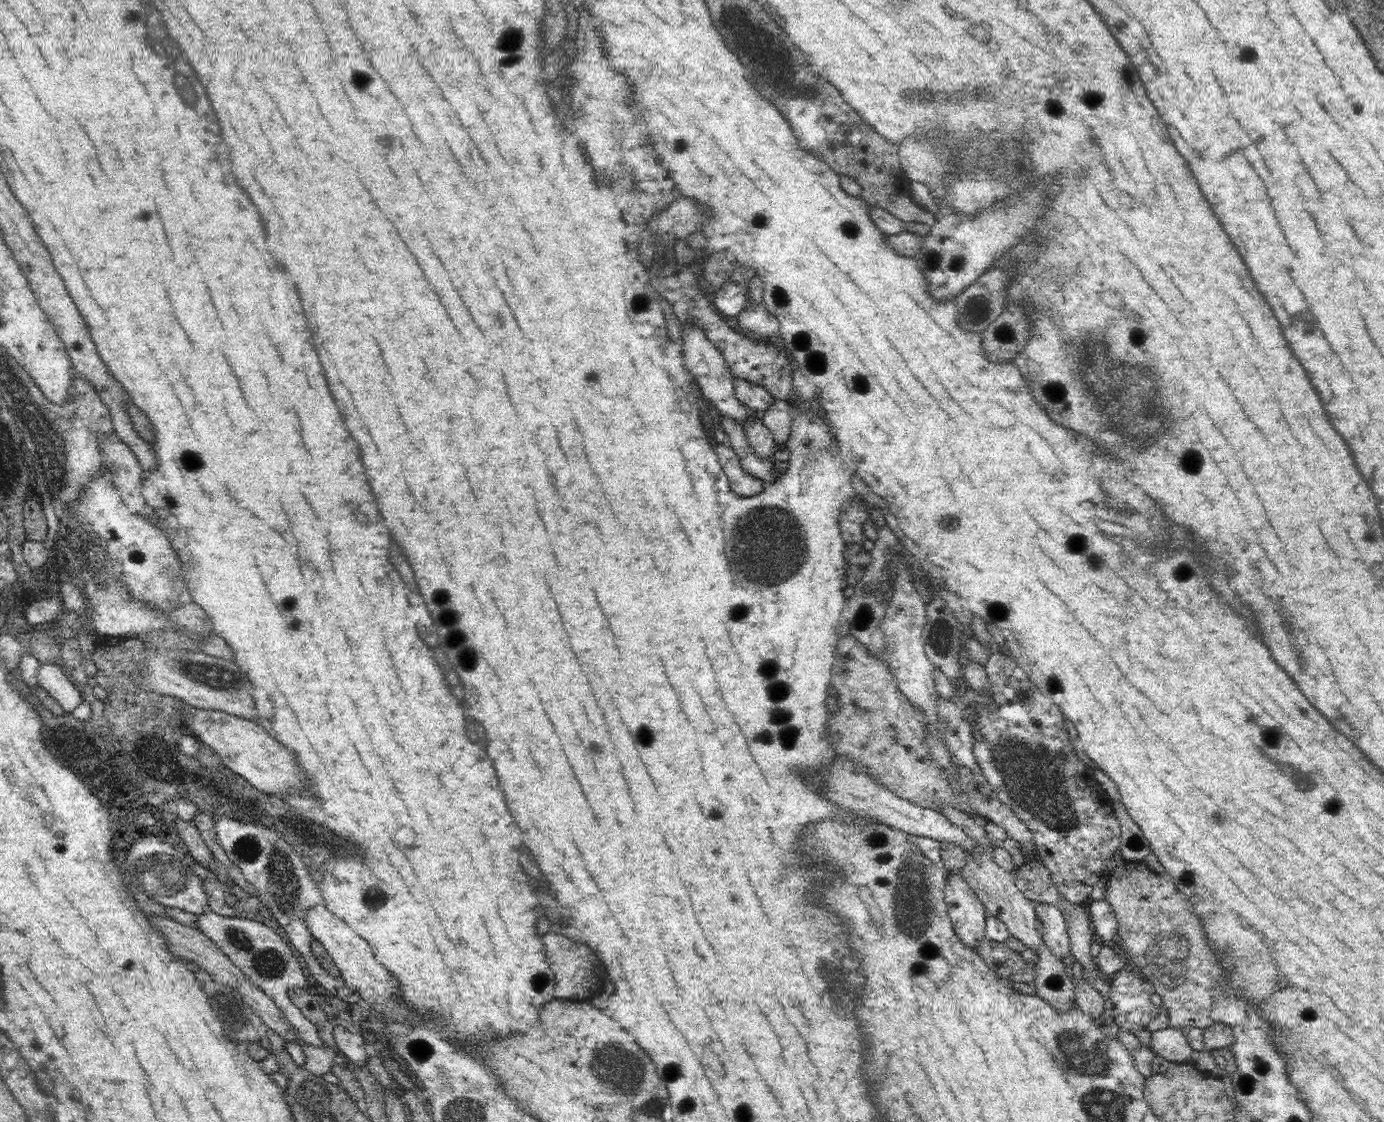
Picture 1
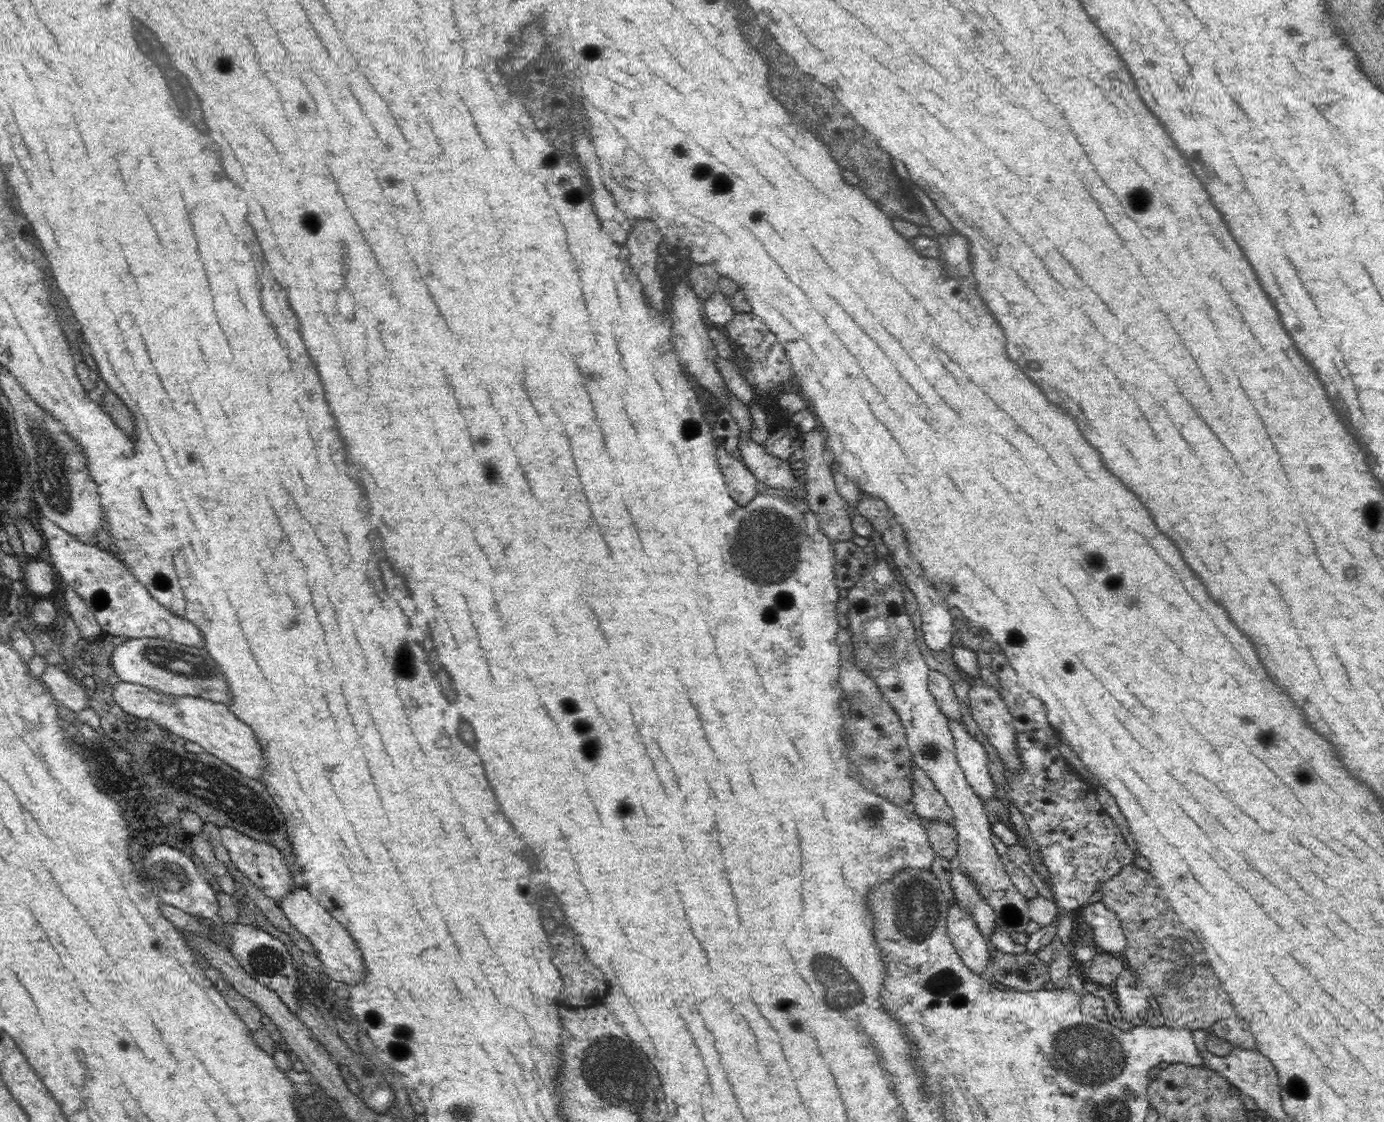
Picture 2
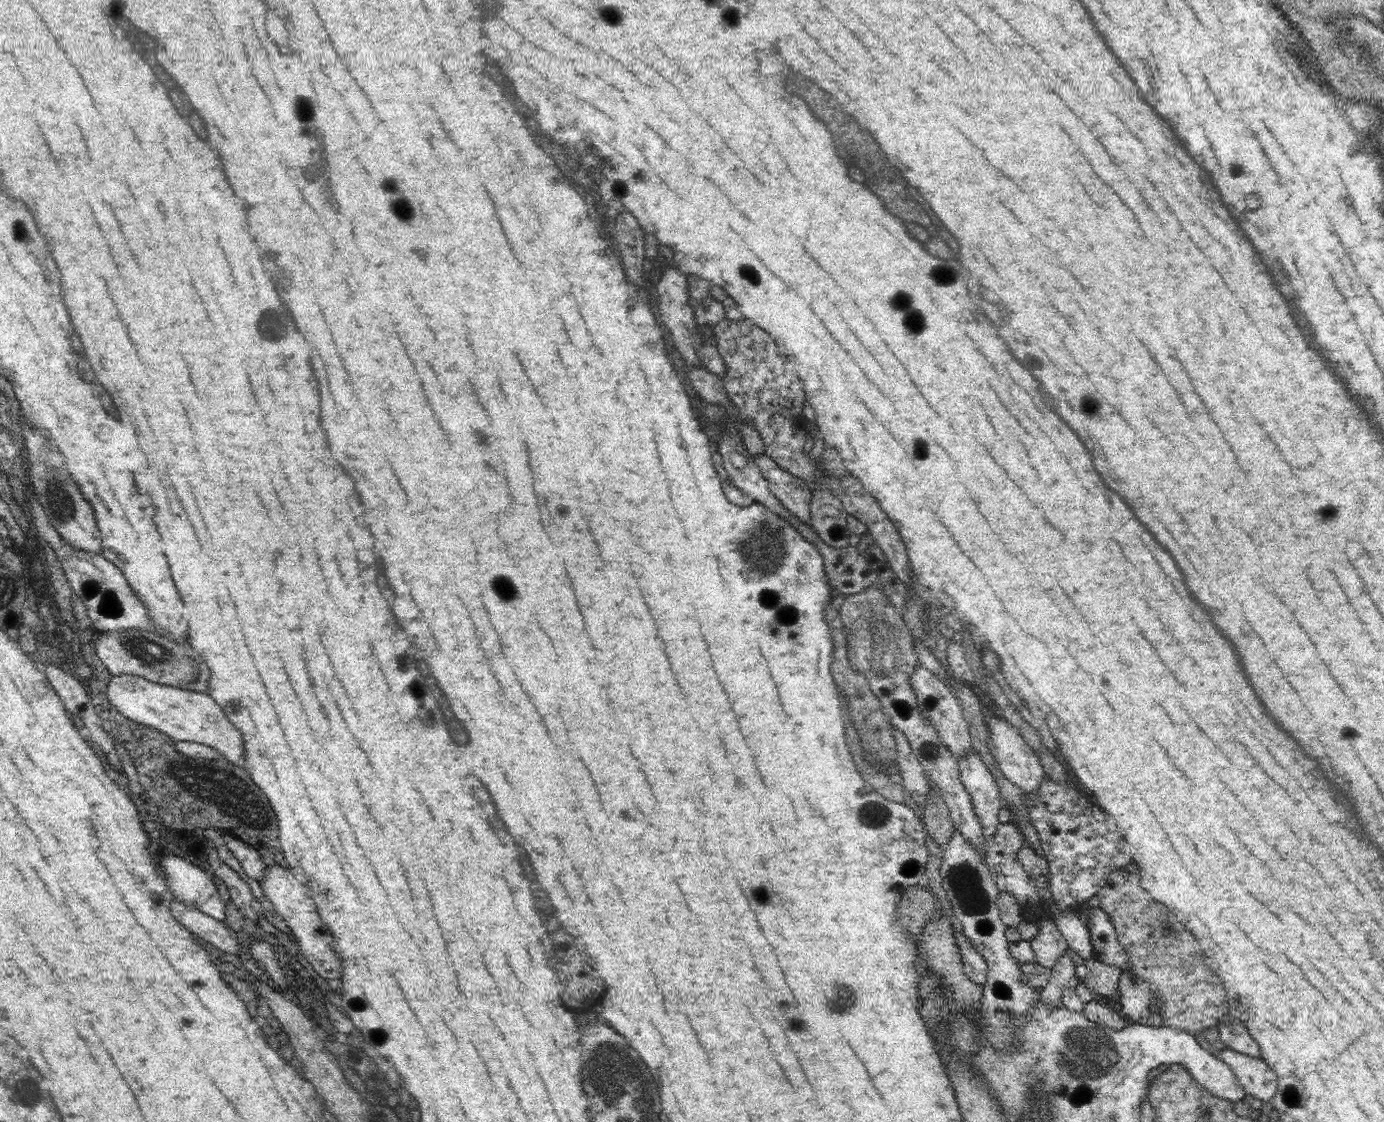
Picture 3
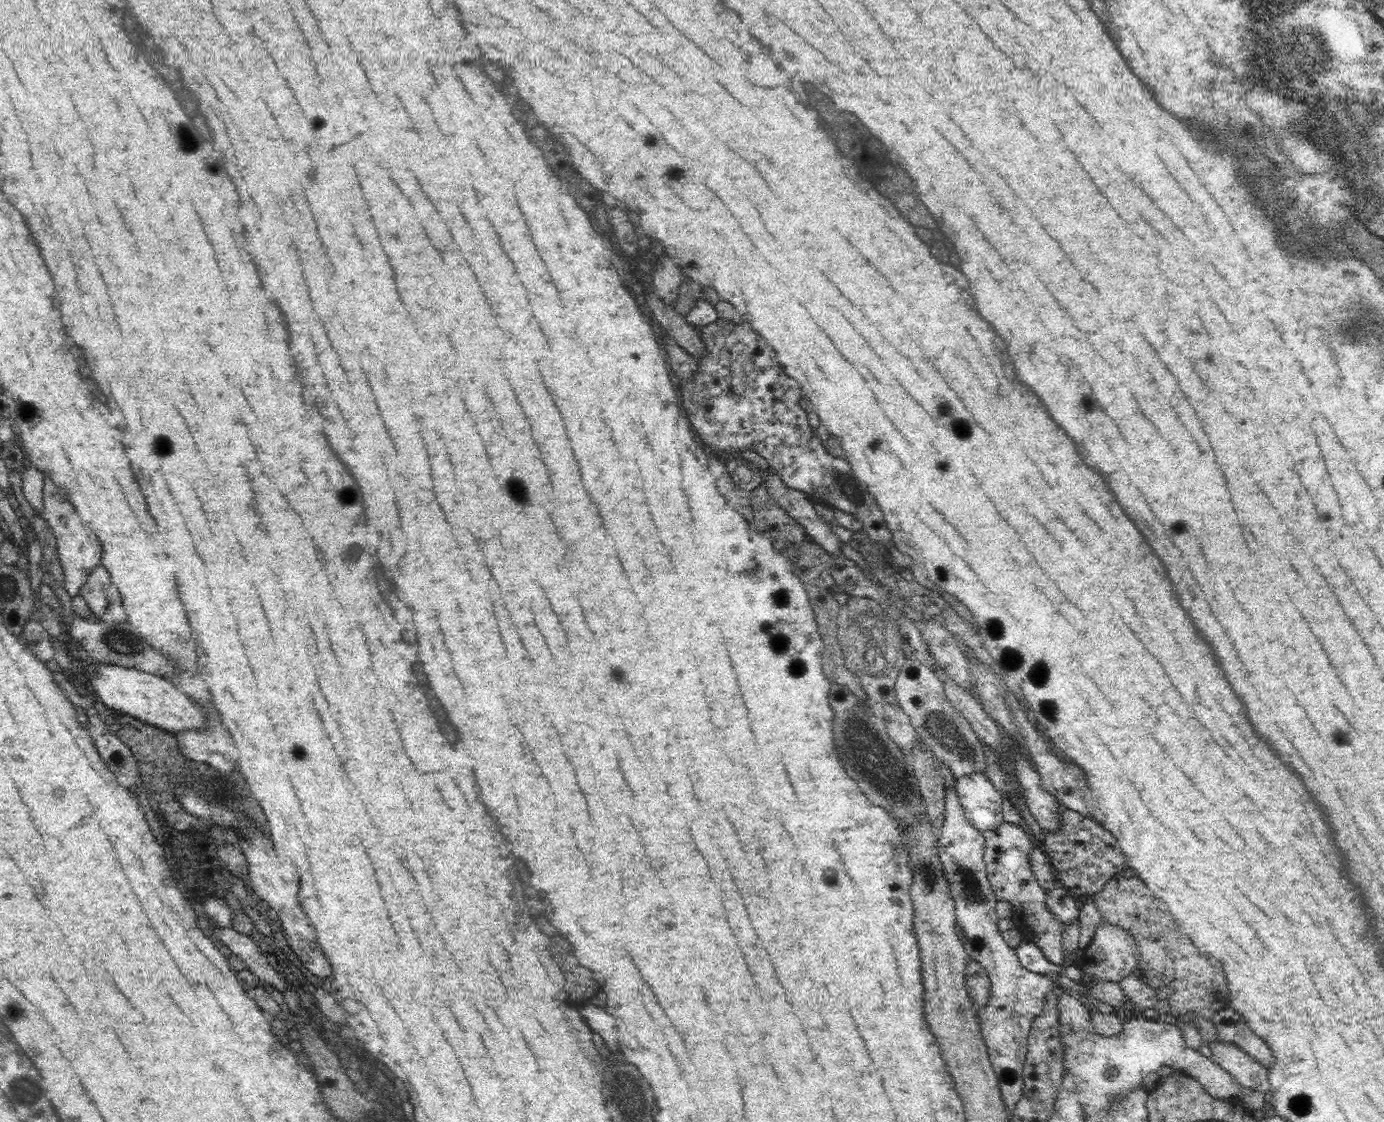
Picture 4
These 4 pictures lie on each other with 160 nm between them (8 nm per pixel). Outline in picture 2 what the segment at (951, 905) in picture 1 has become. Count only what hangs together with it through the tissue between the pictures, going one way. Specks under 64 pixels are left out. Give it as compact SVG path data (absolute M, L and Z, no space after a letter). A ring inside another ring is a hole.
M955 900L954 905L949 907L946 916L946 935L950 937L961 961L972 972L985 974L991 951L972 915L966 912L965 908L957 904L957 900Z

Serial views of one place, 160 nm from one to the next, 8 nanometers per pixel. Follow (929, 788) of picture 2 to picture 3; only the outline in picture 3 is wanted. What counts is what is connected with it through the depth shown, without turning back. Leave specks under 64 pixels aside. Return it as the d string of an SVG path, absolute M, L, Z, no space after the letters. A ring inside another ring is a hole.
M892 725L892 728L896 741L896 764L900 767L900 779L903 788L910 792L910 796L917 802L918 807L924 810L926 798L928 798L929 779L920 761L912 753L912 747L906 741L904 733L894 725Z

